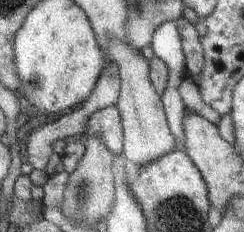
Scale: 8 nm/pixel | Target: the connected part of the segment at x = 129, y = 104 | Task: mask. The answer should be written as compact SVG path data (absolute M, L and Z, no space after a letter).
M110 37L105 52L112 64L119 70L121 90L117 108L123 125L123 153L126 160L142 169L164 157L175 149L175 141L170 133L161 96L158 95L149 80L149 60L142 52L130 44Z

